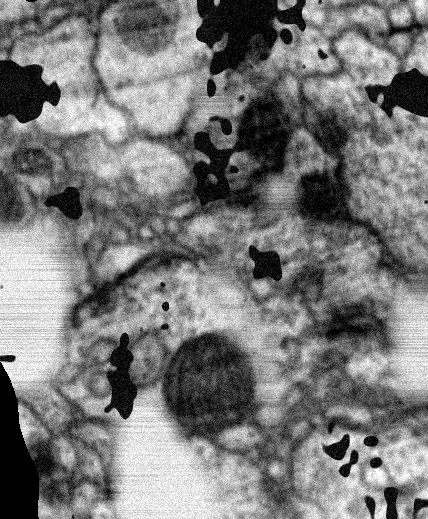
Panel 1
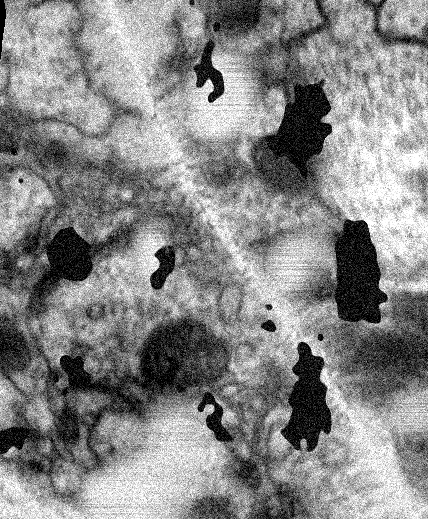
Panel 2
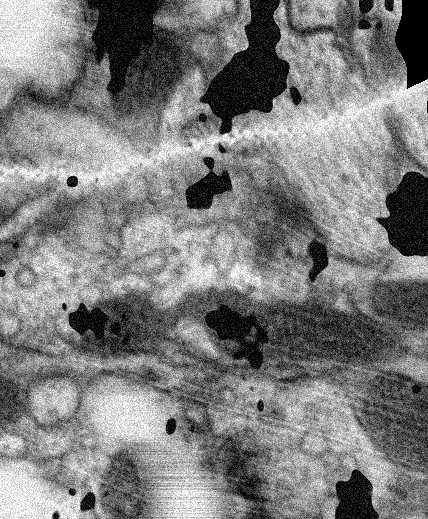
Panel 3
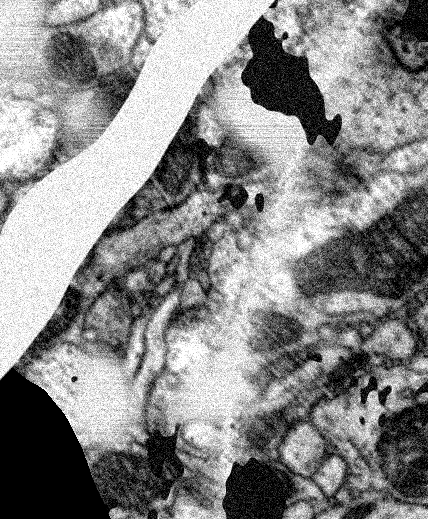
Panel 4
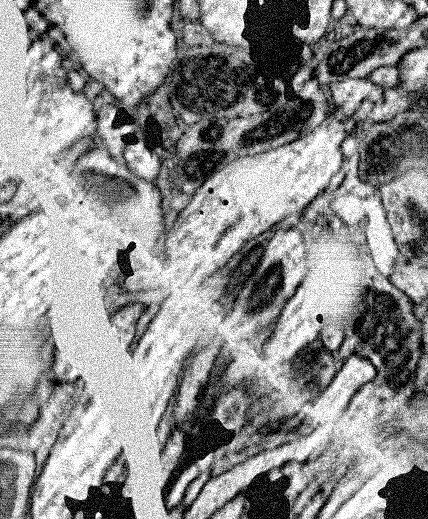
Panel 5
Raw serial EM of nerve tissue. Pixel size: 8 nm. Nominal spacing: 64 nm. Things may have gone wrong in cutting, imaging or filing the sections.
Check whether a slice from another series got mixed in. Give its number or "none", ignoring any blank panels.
5

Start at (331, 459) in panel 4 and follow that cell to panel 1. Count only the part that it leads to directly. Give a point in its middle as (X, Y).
(103, 518)

